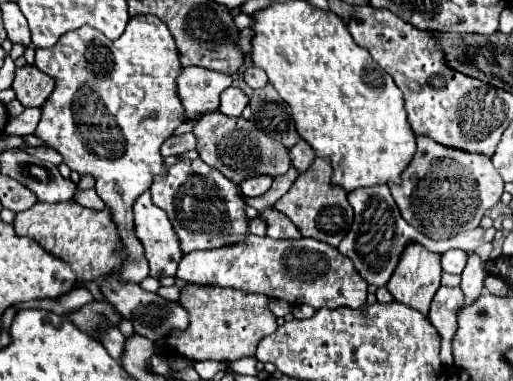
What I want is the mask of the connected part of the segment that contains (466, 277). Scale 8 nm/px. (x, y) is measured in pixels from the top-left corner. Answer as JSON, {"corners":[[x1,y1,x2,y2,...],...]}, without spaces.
{"corners":[[468,255,468,265,462,271,462,283,460,289,464,291,466,297,466,305,474,303,482,289,484,289,484,279,486,279,486,271,484,271,484,263,480,261,478,255]]}

